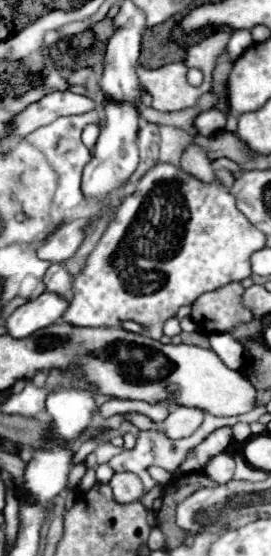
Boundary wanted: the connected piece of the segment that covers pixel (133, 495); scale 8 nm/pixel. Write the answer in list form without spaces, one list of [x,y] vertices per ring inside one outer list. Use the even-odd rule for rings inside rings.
[[[121,472],[121,474],[115,474],[111,480],[109,480],[111,488],[113,488],[113,498],[119,502],[119,504],[127,504],[127,502],[135,502],[143,496],[143,484],[139,480],[137,474],[133,472]]]

